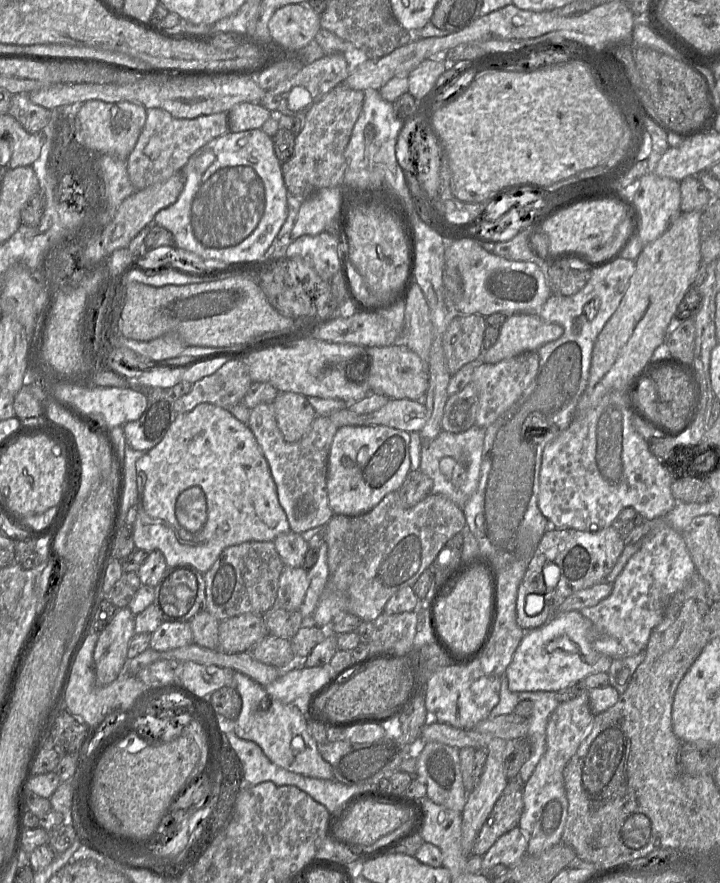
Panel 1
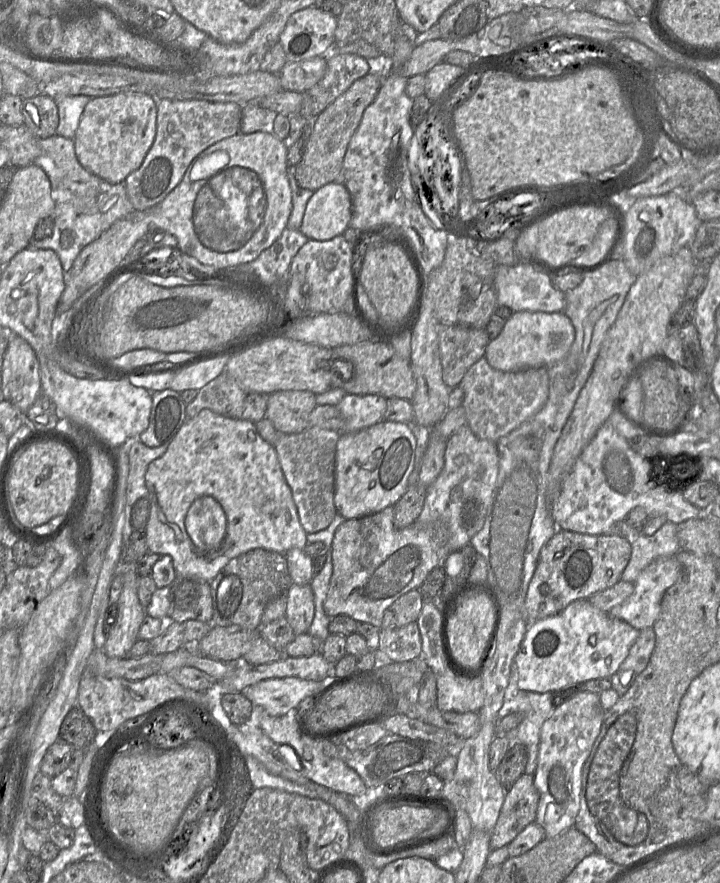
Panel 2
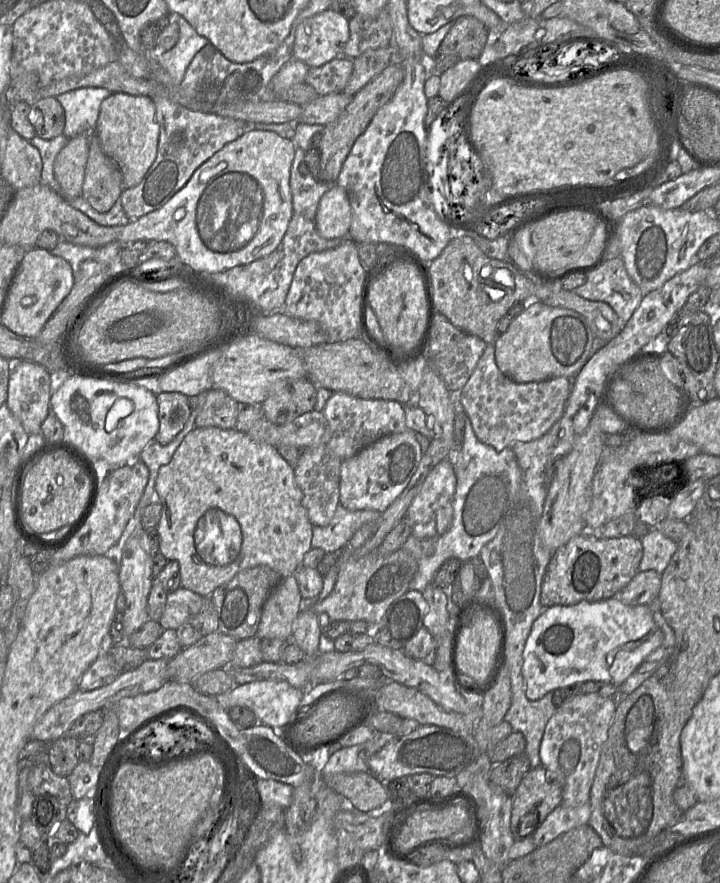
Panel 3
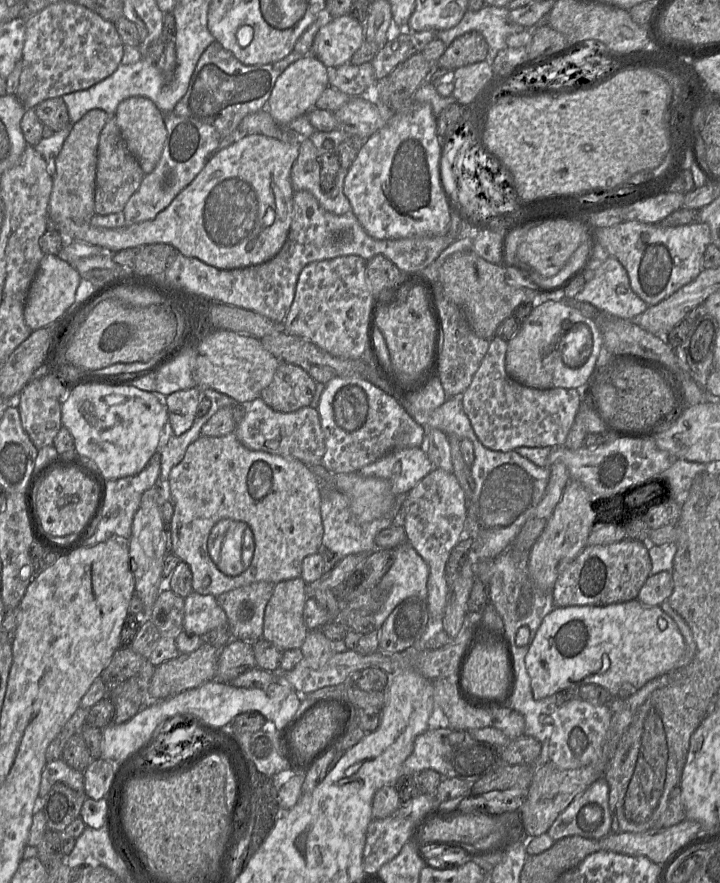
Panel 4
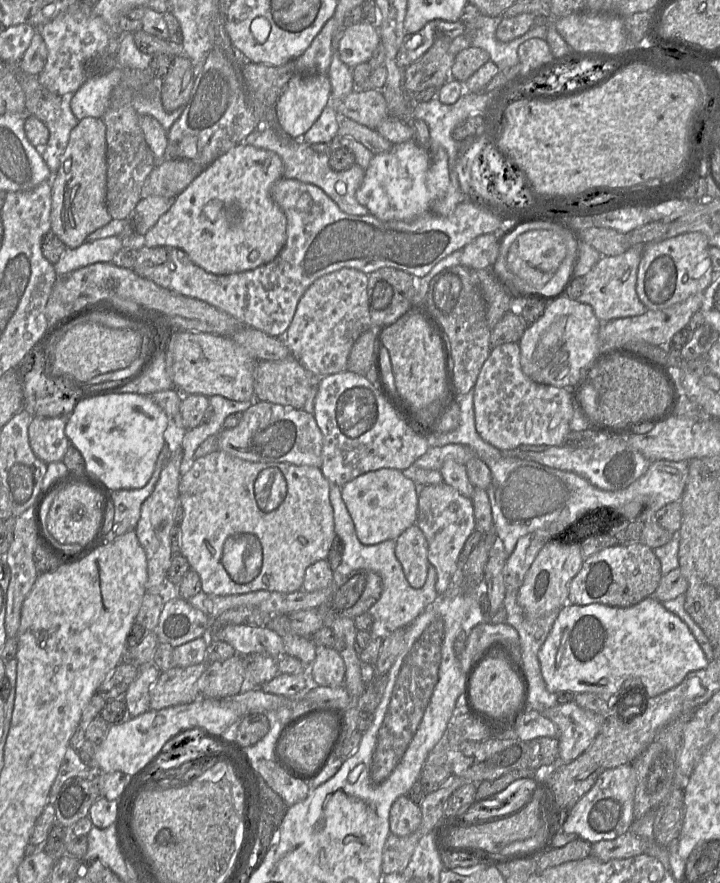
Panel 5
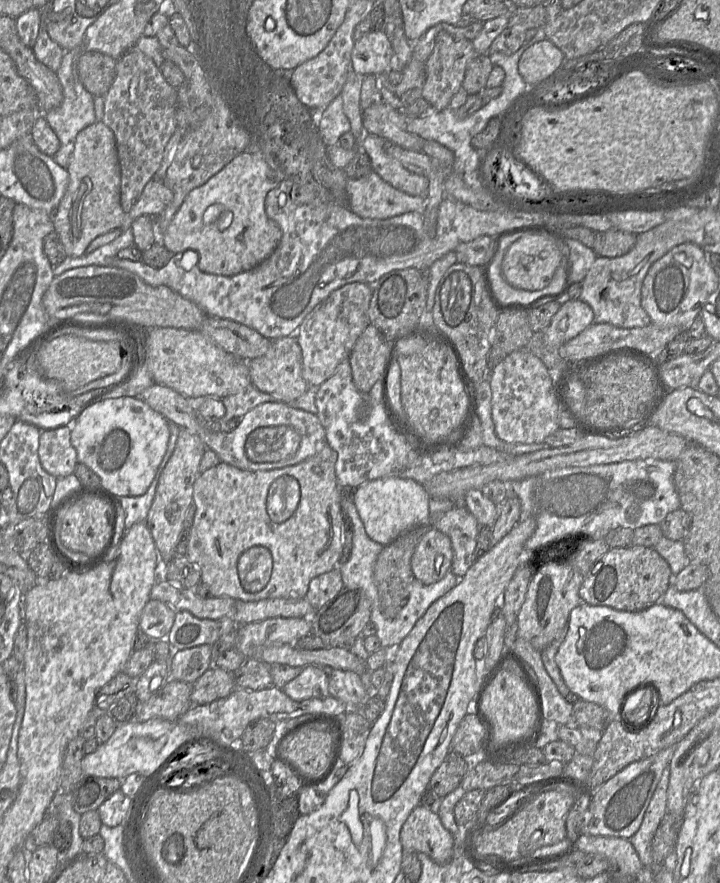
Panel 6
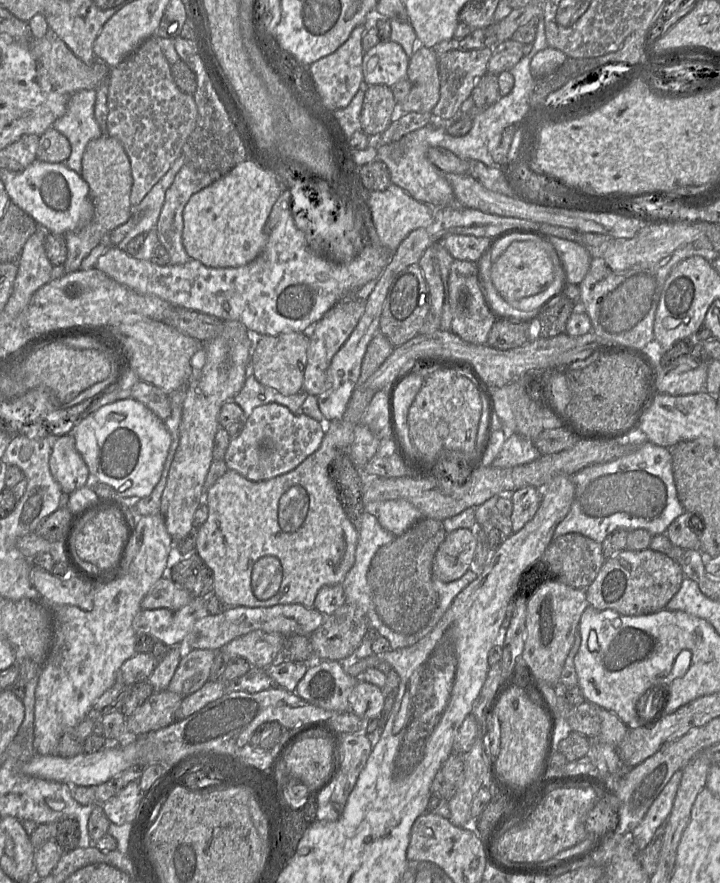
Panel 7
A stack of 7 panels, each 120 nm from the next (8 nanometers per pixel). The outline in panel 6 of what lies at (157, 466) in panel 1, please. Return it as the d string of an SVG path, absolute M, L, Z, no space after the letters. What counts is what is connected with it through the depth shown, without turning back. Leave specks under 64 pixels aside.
M324 441L312 457L284 468L248 471L221 461L198 475L193 486L196 511L186 556L198 567L210 597L303 599L313 578L340 566L346 519L341 508L344 492L335 472L337 457Z

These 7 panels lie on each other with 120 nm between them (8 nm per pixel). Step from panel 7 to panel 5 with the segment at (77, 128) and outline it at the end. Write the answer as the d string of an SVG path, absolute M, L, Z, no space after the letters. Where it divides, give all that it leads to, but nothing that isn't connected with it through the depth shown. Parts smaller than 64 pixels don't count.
M67 93L61 97L61 116L56 122L46 123L49 129L47 144L40 150L41 156L52 174L58 170L60 157L64 153L70 133L79 123L71 110L71 99L74 93Z

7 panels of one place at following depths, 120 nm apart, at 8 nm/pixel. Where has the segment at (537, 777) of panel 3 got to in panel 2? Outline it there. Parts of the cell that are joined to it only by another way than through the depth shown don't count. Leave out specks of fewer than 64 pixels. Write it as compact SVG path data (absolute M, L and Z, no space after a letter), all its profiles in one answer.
M523 774L511 787L507 788L497 823L490 833L492 850L507 846L529 824L535 822L539 802L539 793L534 785L534 775Z

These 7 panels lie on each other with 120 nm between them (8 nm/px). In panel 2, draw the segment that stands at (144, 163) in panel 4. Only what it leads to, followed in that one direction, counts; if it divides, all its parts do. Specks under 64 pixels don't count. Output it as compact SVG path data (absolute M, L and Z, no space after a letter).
M137 92L93 97L85 106L73 138L80 164L111 183L124 183L143 163L156 135L157 105L153 97Z

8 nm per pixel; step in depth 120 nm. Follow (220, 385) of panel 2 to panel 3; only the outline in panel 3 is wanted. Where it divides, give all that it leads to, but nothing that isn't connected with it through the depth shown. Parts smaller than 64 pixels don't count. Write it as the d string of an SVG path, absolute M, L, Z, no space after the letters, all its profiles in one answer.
M218 388L211 389L200 413L196 417L195 427L235 429L238 405L239 403L223 390Z

